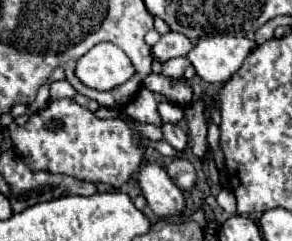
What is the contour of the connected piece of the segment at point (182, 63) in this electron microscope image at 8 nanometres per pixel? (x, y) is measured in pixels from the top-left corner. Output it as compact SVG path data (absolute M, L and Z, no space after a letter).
M180 56L180 58L172 58L172 60L166 60L164 62L164 74L166 76L172 76L172 78L180 78L180 76L184 76L184 70L186 70L186 66L190 64L190 60L186 58L186 56Z

